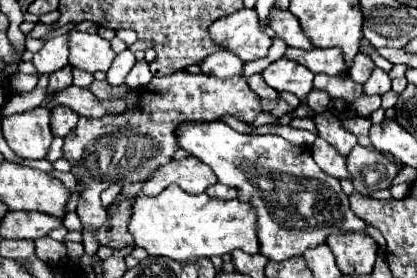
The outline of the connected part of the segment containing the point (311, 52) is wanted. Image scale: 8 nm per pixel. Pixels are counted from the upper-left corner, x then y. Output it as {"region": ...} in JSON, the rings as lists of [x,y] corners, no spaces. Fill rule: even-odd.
{"region":[[[288,47],[284,53],[286,59],[298,61],[300,65],[306,65],[312,73],[326,73],[326,75],[340,75],[346,71],[344,59],[340,57],[338,49],[294,49]]]}

